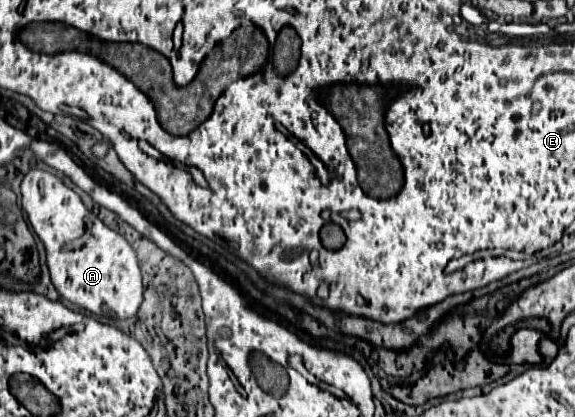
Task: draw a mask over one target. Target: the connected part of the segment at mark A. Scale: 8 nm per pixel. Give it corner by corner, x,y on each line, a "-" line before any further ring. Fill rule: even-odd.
31,170
21,182
21,196
28,223
47,250
47,266
57,292
97,316
111,312
119,318
135,316
143,302
143,284
129,242
89,212
81,198
51,172

